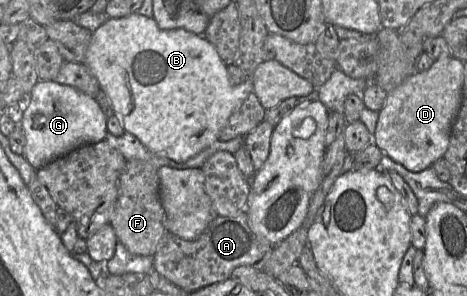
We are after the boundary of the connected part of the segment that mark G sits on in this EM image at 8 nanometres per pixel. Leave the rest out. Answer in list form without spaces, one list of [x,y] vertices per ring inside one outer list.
[[[39,81],[33,87],[21,126],[25,134],[22,154],[35,170],[82,145],[104,141],[108,133],[107,117],[95,98],[55,81]]]

